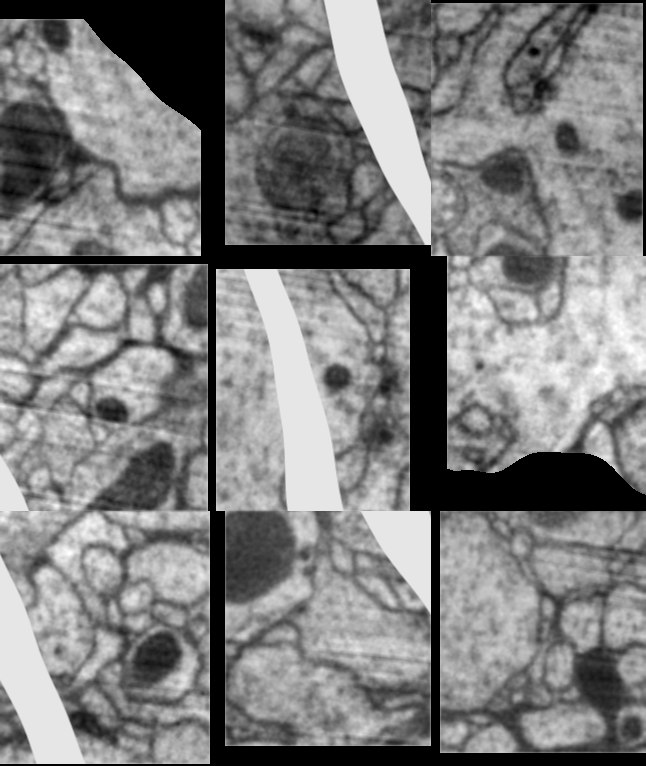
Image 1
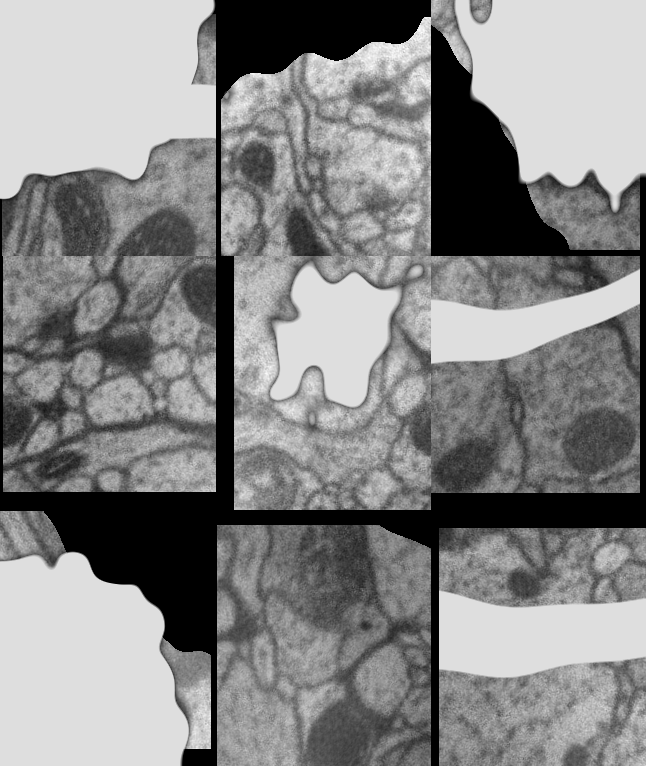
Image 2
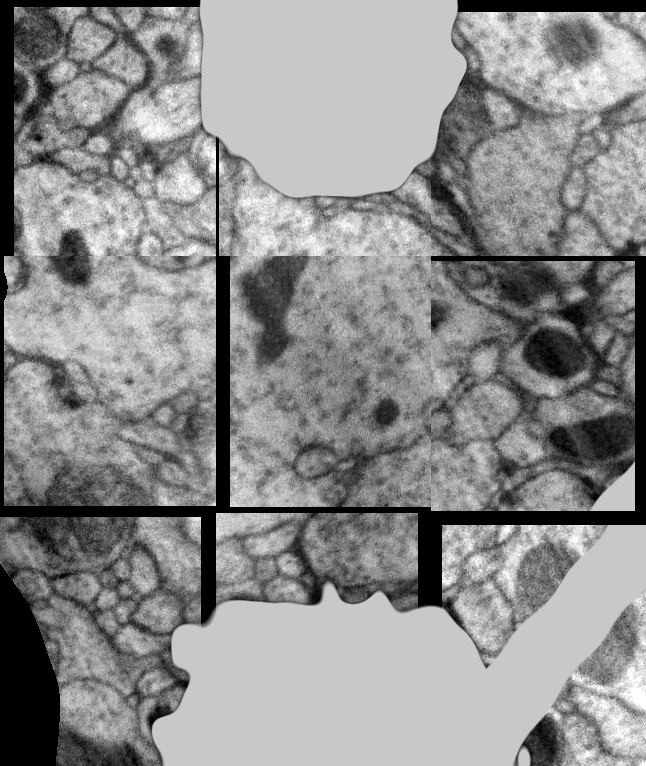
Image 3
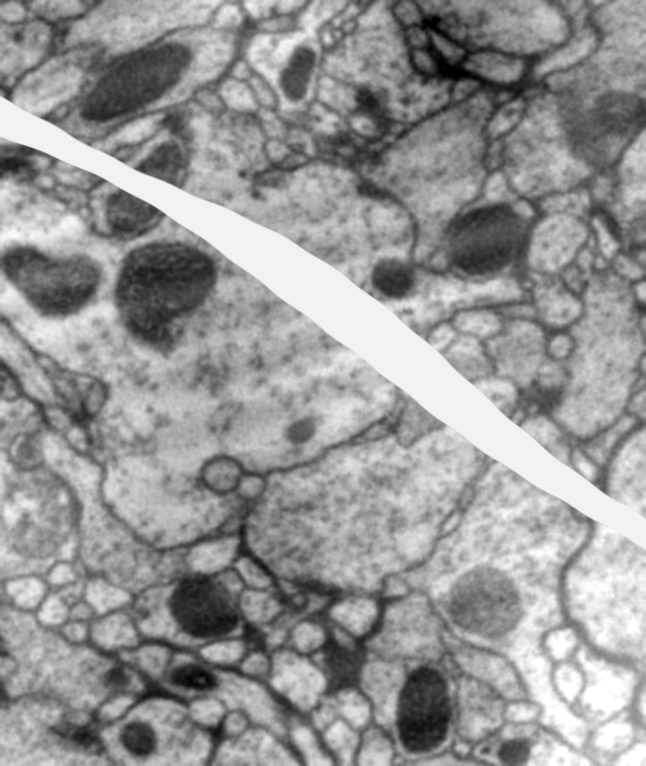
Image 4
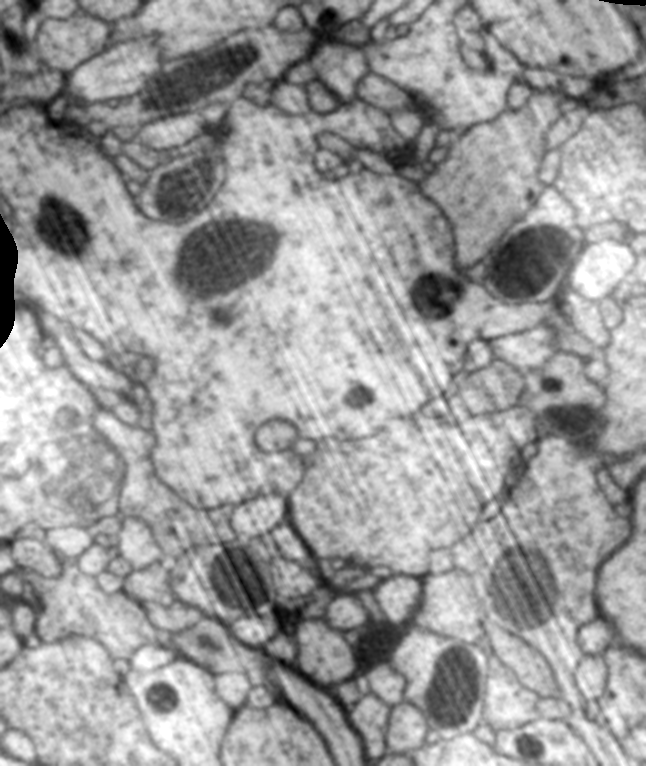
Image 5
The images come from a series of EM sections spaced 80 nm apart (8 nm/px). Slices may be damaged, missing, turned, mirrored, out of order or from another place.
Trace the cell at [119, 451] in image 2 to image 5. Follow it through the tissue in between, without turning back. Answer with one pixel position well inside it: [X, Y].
[209, 643]

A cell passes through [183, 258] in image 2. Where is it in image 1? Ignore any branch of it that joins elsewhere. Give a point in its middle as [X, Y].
[565, 571]

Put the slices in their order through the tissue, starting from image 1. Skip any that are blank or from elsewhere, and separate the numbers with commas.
1, 3, 5, 4, 2

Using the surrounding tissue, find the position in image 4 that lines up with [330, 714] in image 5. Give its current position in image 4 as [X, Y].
[309, 730]

